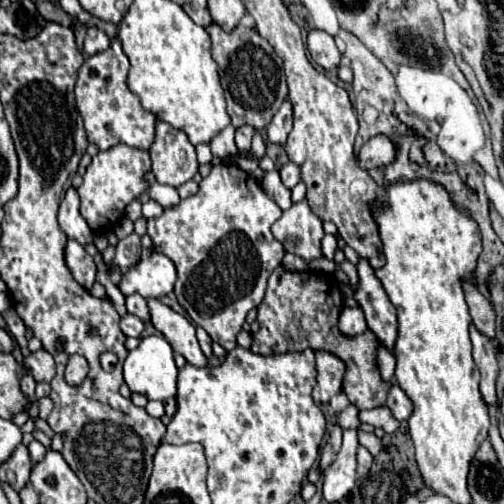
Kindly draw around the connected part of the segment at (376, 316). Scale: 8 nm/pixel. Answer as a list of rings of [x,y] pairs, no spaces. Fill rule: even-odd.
[[[362,259],[358,263],[358,275],[360,275],[360,285],[354,291],[354,297],[366,315],[366,323],[370,331],[390,353],[394,353],[394,343],[398,335],[394,307],[390,305],[390,299],[386,297],[382,285],[378,285],[378,279],[374,277],[374,269],[366,265],[366,261]]]

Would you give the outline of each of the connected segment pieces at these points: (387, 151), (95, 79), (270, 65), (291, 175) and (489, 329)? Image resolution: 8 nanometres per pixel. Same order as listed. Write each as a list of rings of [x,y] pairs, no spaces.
[[[372,137],[366,141],[358,153],[358,165],[362,169],[372,169],[372,167],[384,167],[396,157],[396,147],[388,137]]]
[[[118,39],[110,41],[110,47],[94,57],[88,57],[76,81],[76,105],[84,119],[84,129],[88,133],[88,141],[94,143],[100,151],[110,149],[112,145],[124,143],[128,147],[148,149],[150,141],[154,141],[154,121],[158,121],[150,111],[140,105],[136,93],[132,93],[126,85],[128,75],[128,57],[122,51]]]
[[[214,23],[206,31],[212,37],[212,55],[220,69],[220,81],[226,91],[228,115],[232,117],[234,129],[250,125],[256,131],[262,131],[276,115],[282,101],[288,97],[282,59],[274,53],[274,47],[254,29],[238,25],[232,33],[226,33]]]
[[[286,163],[286,165],[282,165],[282,167],[280,167],[280,179],[282,179],[282,183],[284,183],[288,189],[292,189],[292,187],[300,181],[298,167],[296,167],[294,163]]]
[[[464,285],[466,301],[470,307],[470,315],[474,319],[474,327],[494,341],[494,309],[490,301],[478,291],[476,285]]]

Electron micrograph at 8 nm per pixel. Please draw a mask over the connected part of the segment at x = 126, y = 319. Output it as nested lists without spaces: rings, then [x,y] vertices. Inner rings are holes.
[[[126,313],[122,319],[120,319],[120,329],[126,337],[140,337],[142,331],[144,331],[144,323],[142,319],[138,319],[136,315],[132,313]]]

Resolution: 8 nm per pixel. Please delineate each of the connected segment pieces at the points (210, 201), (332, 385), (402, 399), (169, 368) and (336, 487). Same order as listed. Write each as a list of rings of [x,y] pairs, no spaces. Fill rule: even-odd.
[[[212,167],[210,175],[200,181],[200,191],[194,197],[180,199],[176,207],[164,209],[156,219],[148,219],[148,235],[152,237],[156,251],[168,255],[178,269],[174,285],[178,303],[186,309],[190,319],[204,327],[212,341],[220,343],[226,351],[236,347],[236,335],[242,329],[248,311],[262,303],[268,277],[282,263],[284,247],[270,231],[280,215],[282,209],[248,173],[238,167]]]
[[[316,351],[316,385],[314,385],[314,401],[328,403],[330,397],[342,391],[344,377],[342,361],[330,351]]]
[[[394,383],[394,389],[390,389],[390,397],[388,397],[388,409],[392,411],[392,415],[398,421],[408,421],[408,417],[412,415],[412,401],[406,397],[406,393],[398,387],[398,383]]]
[[[160,335],[142,337],[140,345],[134,351],[130,351],[124,361],[124,383],[130,387],[132,393],[146,395],[148,399],[164,401],[168,397],[176,397],[176,377],[178,377],[178,369],[174,363],[172,347]]]
[[[346,429],[338,457],[324,471],[324,479],[322,479],[322,495],[328,503],[342,501],[354,489],[354,485],[356,485],[356,449],[358,449],[356,429]]]

